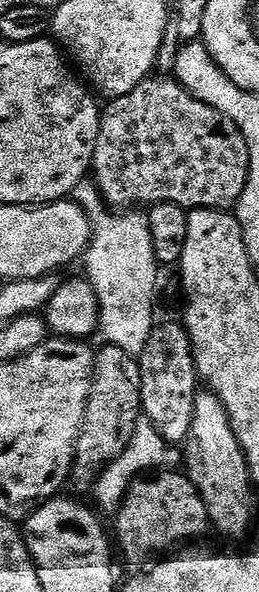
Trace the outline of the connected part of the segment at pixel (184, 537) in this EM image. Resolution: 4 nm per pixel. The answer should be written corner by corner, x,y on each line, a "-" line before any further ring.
166,467
161,471
151,472
145,479
135,481
122,501
122,507
116,514
118,541
122,544
123,551
130,557
142,557
145,553
165,554
175,547
197,542
194,540
204,536
206,528
208,530
211,528
212,522
204,507
204,499
200,499
200,491
196,491
196,487
190,482
190,478
186,476
185,472
173,473
172,470
173,468

